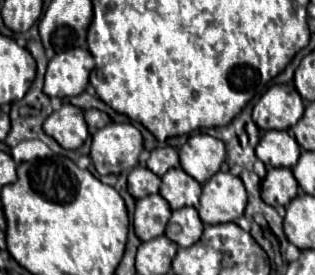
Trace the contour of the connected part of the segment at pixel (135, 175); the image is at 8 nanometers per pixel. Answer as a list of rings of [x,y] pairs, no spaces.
[[[139,164],[135,166],[131,172],[129,172],[129,178],[127,178],[127,190],[129,194],[139,200],[139,198],[145,198],[149,194],[157,194],[159,192],[159,186],[161,186],[161,178],[155,176],[147,166]]]

